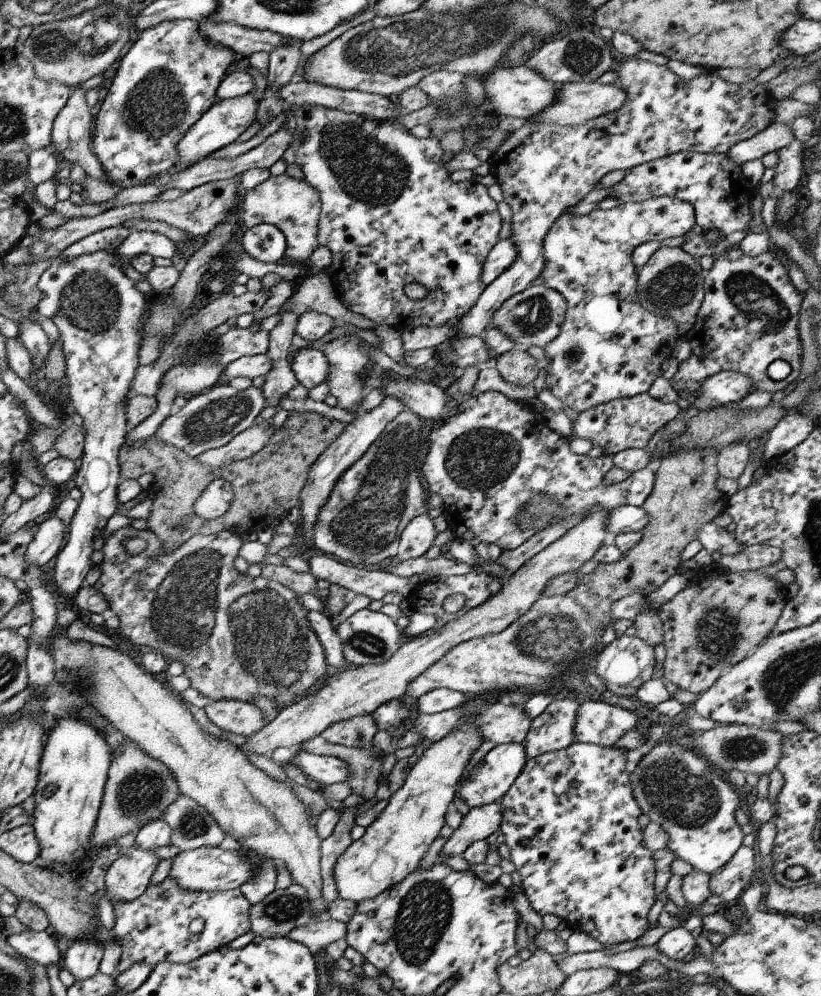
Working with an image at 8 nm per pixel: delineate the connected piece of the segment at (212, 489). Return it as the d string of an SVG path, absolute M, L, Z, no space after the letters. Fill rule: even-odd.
M213 480L193 502L193 512L204 520L217 519L229 510L232 498L232 489L227 482Z

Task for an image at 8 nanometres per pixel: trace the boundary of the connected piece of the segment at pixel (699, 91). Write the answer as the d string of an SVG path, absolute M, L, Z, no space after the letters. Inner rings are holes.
M627 58L613 68L617 80L613 86L619 86L625 92L625 102L619 110L607 112L599 118L593 118L581 125L558 126L539 124L533 128L519 128L499 144L489 159L489 173L503 194L503 201L511 209L511 234L509 242L515 246L515 262L503 270L493 282L482 288L481 294L469 311L455 324L455 334L451 340L476 337L485 327L491 324L491 316L497 308L511 296L522 292L543 270L541 244L543 236L553 222L569 207L577 205L591 191L597 182L608 172L629 170L677 152L697 152L702 154L725 153L731 146L752 138L772 124L773 106L776 99L771 97L767 83L755 84L752 80L745 84L729 84L720 80L713 72L701 74L693 80L681 80L666 66L657 66L635 58Z

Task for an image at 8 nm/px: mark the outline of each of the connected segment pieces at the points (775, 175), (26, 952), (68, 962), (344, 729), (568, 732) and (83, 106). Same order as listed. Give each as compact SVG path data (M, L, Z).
M796 139L791 144L777 150L777 165L770 172L776 193L801 189L804 177L801 173L803 151L803 143Z
M23 930L6 937L6 941L20 956L40 966L59 962L60 953L55 940L45 931Z
M77 938L65 950L63 968L75 980L87 980L87 978L91 978L91 976L94 976L98 972L103 950L104 946L95 944L95 940Z
M371 714L349 718L343 722L335 722L321 732L320 736L335 745L347 748L360 748L370 746L373 736L377 732L377 726Z
M556 699L547 704L544 712L531 718L524 744L527 759L562 750L573 743L573 728L578 703L572 699Z
M75 84L72 89L71 96L69 96L62 110L53 120L49 148L55 152L58 159L68 160L73 166L78 165L85 173L85 176L111 185L111 182L105 180L101 164L99 164L97 158L89 150L89 142L92 140L91 121L93 117L85 101L85 91L81 90L79 84Z

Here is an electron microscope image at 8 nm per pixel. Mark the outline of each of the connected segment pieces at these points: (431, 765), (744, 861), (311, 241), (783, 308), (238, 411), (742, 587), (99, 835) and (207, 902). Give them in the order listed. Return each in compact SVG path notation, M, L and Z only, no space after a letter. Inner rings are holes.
M461 724L459 728L451 730L441 740L433 742L429 748L423 751L421 757L413 764L403 786L391 794L387 806L378 816L364 828L365 833L358 840L352 841L345 851L337 858L333 868L333 879L336 886L338 898L355 904L361 900L375 898L383 890L391 888L393 884L401 882L407 874L417 870L419 861L424 857L430 844L439 835L441 828L445 825L444 814L447 812L447 805L452 802L456 792L455 784L460 782L463 768L467 766L471 754L477 750L483 738L473 724Z
M741 845L725 866L721 866L715 874L709 875L711 895L719 896L725 904L735 900L746 889L754 870L753 850Z
M285 173L279 174L279 176L270 175L267 180L251 188L251 190L242 190L236 208L239 211L237 216L242 230L248 230L253 228L253 226L264 223L275 226L283 234L286 250L282 258L288 258L288 262L291 262L291 264L305 264L313 250L318 246L317 224L320 212L320 199L319 194L305 180L289 178Z
M733 246L733 248L729 248L729 252L725 252L723 256L717 256L713 261L713 265L709 270L706 271L704 284L703 284L703 299L701 300L701 305L697 310L697 315L693 325L689 333L684 337L687 344L689 344L689 348L691 348L691 354L689 354L689 358L685 360L685 362L681 362L678 364L677 372L673 374L673 378L670 379L670 384L672 388L676 390L678 395L681 395L682 392L689 392L689 394L693 395L693 397L697 398L700 396L699 394L699 386L703 384L703 380L705 378L709 378L713 374L717 374L717 372L722 371L732 371L739 372L739 374L743 374L753 382L753 388L751 388L750 392L754 390L759 390L759 392L769 392L769 394L774 394L775 392L784 389L789 383L796 380L799 376L799 370L801 370L801 342L799 339L799 330L797 330L797 324L799 322L799 310L801 306L801 302L803 300L801 292L796 290L794 286L791 284L791 281L788 278L788 272L783 268L783 264L779 264L779 260L773 256L771 251L763 252L758 256L746 256L741 252L738 246ZM774 360L782 360L789 364L791 368L791 372L789 375L779 382L774 382L767 377L766 368L773 362Z
M228 384L214 385L191 398L187 397L184 408L165 416L151 438L194 458L201 452L224 446L233 436L252 426L255 416L264 408L264 402L261 389L249 387L246 390L235 390Z
M725 571L717 576L705 576L697 584L689 584L681 592L677 592L657 610L665 649L662 678L679 690L693 694L699 695L708 690L729 667L753 653L770 635L787 601L782 588L773 576L769 578L767 574L763 576L756 571Z
M125 737L123 746L119 746L113 752L95 826L93 826L93 832L89 834L91 836L89 848L83 858L85 859L88 855L92 857L98 848L115 842L125 834L137 832L143 824L161 819L163 810L179 795L177 782L171 776L169 768L165 768L159 760L149 758L145 752L137 748L137 744L133 744L129 738Z
M166 876L157 885L149 884L135 900L113 904L112 908L114 924L111 934L120 950L117 975L137 962L145 962L149 968L163 962L188 964L250 930L251 906L238 889L185 892L177 886L173 876Z

